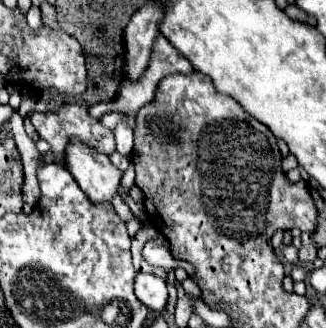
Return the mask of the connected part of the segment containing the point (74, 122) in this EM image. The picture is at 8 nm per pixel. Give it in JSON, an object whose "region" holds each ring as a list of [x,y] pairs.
{"region":[[[78,101],[78,103],[66,103],[58,111],[46,111],[46,113],[36,113],[34,111],[30,115],[30,121],[36,127],[40,139],[44,139],[50,145],[50,151],[54,155],[54,163],[64,165],[66,147],[68,147],[68,143],[72,139],[78,139],[78,141],[86,143],[88,147],[96,149],[98,153],[104,153],[104,155],[112,155],[114,153],[114,131],[108,129],[108,127],[104,127],[100,123],[100,119],[94,119],[88,113],[88,109],[90,109],[90,105],[86,101]]]}

